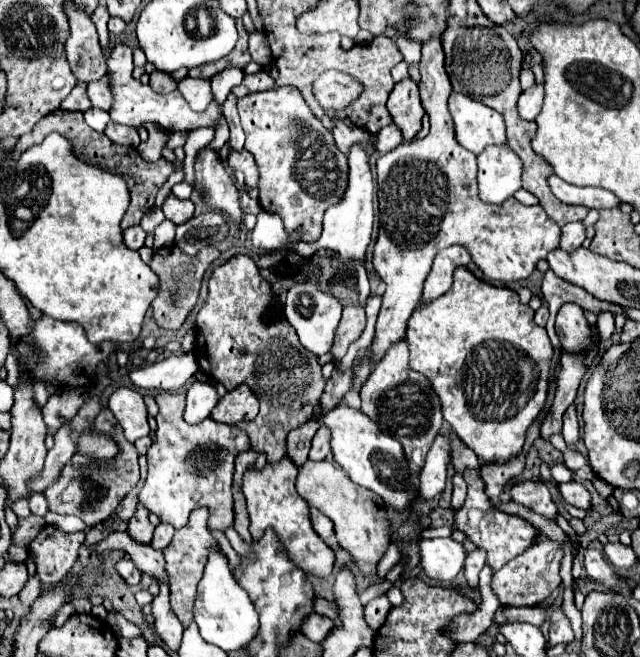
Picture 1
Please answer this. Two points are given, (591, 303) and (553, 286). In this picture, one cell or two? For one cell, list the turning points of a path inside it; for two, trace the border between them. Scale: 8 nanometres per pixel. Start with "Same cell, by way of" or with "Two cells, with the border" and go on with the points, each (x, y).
Same cell, by way of (572, 297)

